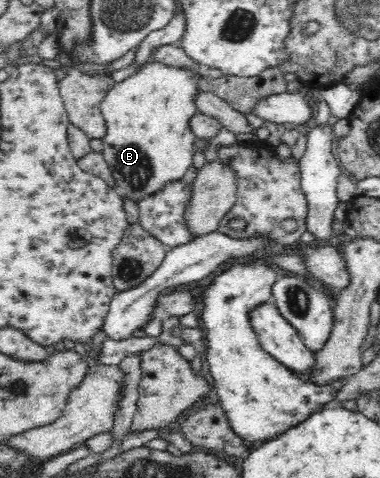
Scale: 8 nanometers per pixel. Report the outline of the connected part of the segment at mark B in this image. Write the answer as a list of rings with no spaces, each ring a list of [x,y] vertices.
[[[145,62],[136,72],[113,84],[100,103],[107,122],[102,154],[109,164],[121,195],[138,201],[160,190],[169,180],[182,178],[193,164],[198,137],[191,130],[191,117],[197,115],[197,95],[202,77],[189,66]]]

